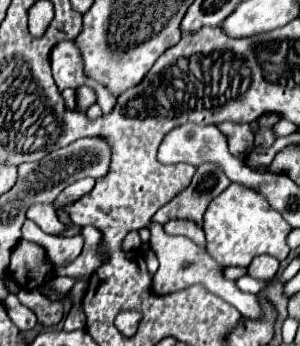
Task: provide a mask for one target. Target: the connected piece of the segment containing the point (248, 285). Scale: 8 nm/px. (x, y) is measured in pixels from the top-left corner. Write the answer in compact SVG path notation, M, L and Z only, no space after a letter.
M241 276L239 280L235 280L235 284L237 284L237 288L239 288L239 290L243 290L243 292L251 292L251 294L257 294L259 290L263 290L263 286L265 286L267 282L259 282L259 280L253 280L251 276Z

